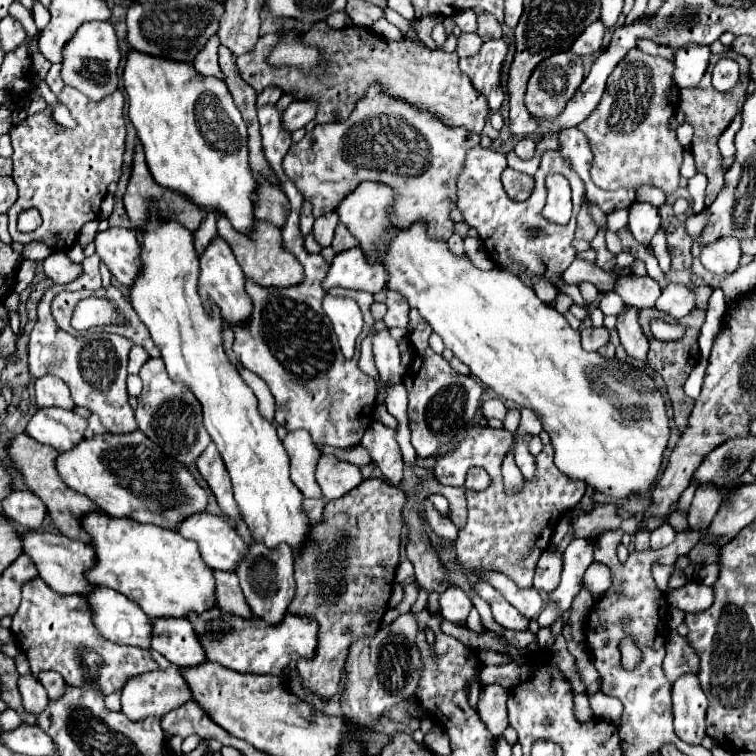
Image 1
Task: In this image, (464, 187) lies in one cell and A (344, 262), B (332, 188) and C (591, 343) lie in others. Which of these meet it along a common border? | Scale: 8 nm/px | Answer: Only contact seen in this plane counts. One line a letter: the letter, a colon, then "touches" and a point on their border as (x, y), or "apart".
A: apart
B: touches (460, 173)
C: apart

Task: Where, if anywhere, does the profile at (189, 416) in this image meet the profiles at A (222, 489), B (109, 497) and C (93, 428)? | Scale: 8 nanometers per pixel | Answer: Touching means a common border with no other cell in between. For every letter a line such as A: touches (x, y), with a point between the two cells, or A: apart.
A: touches (201, 452)
B: touches (161, 448)
C: apart

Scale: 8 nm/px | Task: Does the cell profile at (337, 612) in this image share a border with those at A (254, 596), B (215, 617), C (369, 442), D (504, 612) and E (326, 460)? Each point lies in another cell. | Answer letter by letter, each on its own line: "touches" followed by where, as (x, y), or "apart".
A: touches (294, 582)
B: touches (317, 633)
C: touches (389, 483)
D: apart
E: touches (346, 493)

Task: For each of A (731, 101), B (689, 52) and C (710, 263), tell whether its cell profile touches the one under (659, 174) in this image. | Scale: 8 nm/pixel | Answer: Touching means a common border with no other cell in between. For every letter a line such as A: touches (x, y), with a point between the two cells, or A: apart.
A: touches (678, 98)
B: touches (672, 75)
C: apart

